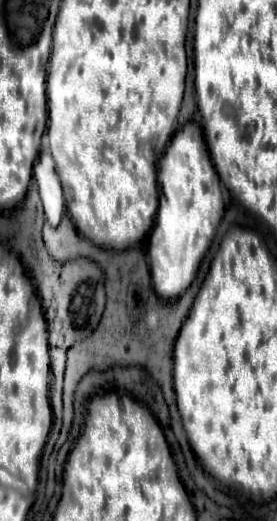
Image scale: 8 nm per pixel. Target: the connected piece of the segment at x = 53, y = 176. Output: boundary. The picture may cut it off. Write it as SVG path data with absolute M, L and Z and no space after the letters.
M42 149L38 161L34 163L34 179L40 189L40 199L44 207L44 217L50 227L58 227L66 207L64 207L64 195L62 185L54 167L54 159L48 151Z

